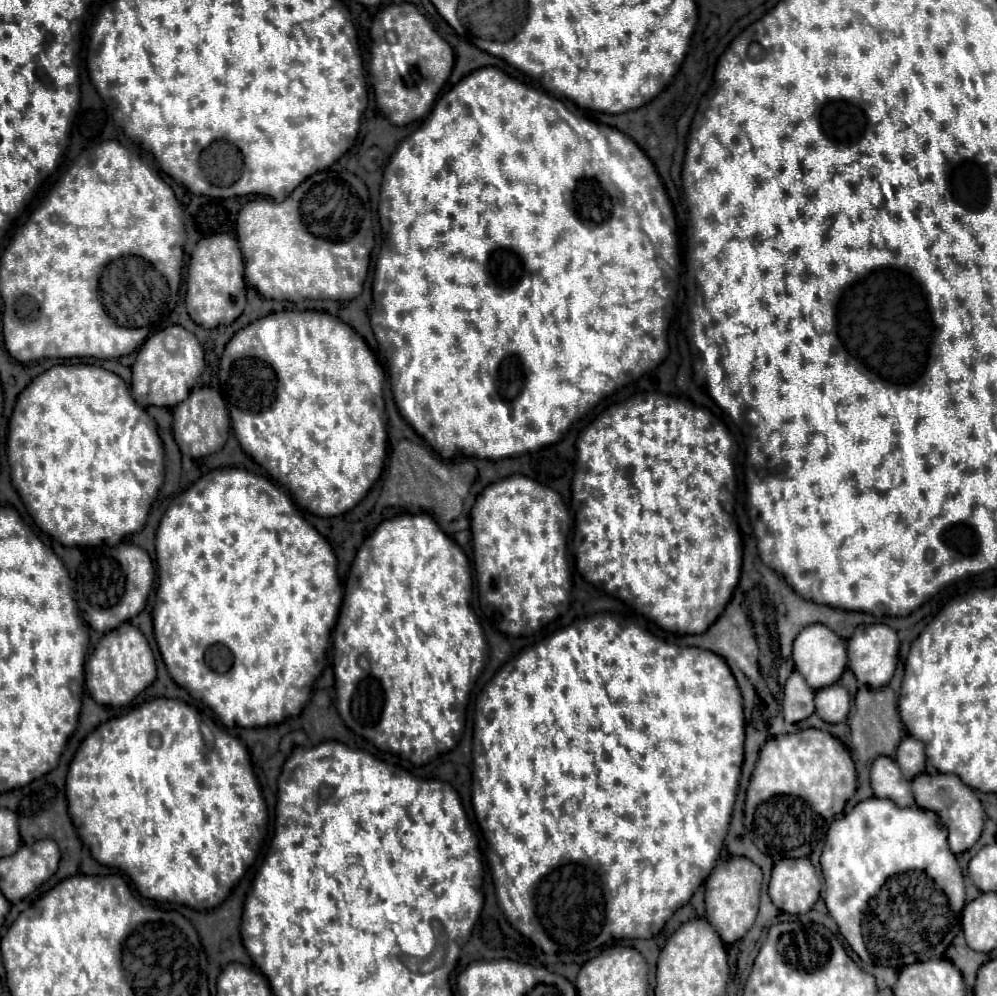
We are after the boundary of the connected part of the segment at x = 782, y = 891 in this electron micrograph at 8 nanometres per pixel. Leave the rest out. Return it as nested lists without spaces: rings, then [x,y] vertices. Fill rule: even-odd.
[[[809,858],[781,860],[775,864],[769,882],[769,898],[781,912],[809,912],[819,900],[819,890],[821,880]]]

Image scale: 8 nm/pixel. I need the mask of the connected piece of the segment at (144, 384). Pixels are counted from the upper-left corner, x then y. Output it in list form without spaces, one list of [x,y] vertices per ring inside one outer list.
[[[169,326],[143,342],[143,346],[135,358],[135,364],[131,368],[133,398],[141,406],[173,408],[189,396],[189,392],[199,380],[203,368],[205,368],[203,348],[197,342],[197,338],[181,326]]]

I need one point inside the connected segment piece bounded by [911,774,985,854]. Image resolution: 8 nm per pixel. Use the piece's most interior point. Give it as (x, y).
(959, 809)

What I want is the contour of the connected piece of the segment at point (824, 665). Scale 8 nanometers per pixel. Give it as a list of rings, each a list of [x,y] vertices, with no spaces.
[[[811,624],[799,632],[799,636],[793,642],[793,660],[795,660],[795,670],[803,674],[807,684],[811,684],[813,690],[825,688],[835,684],[845,666],[847,666],[847,650],[845,650],[845,640],[841,640],[833,630],[829,630],[823,624]]]

